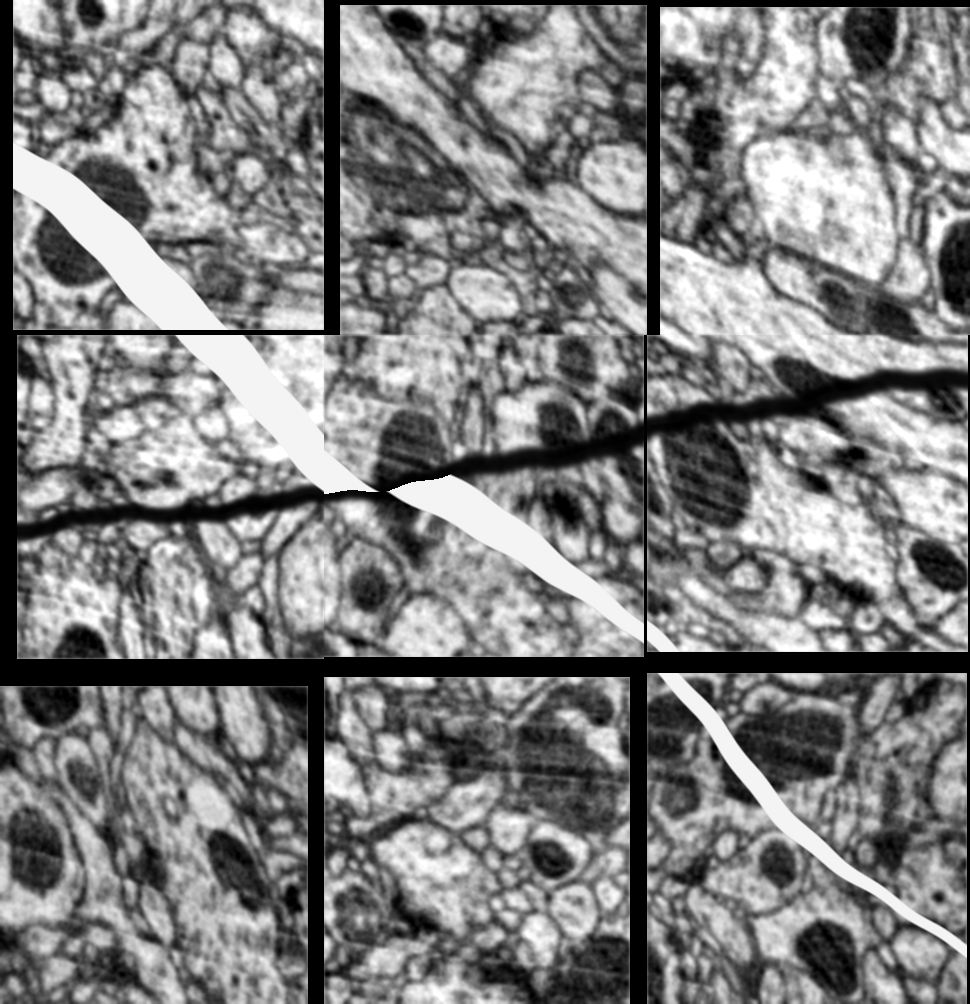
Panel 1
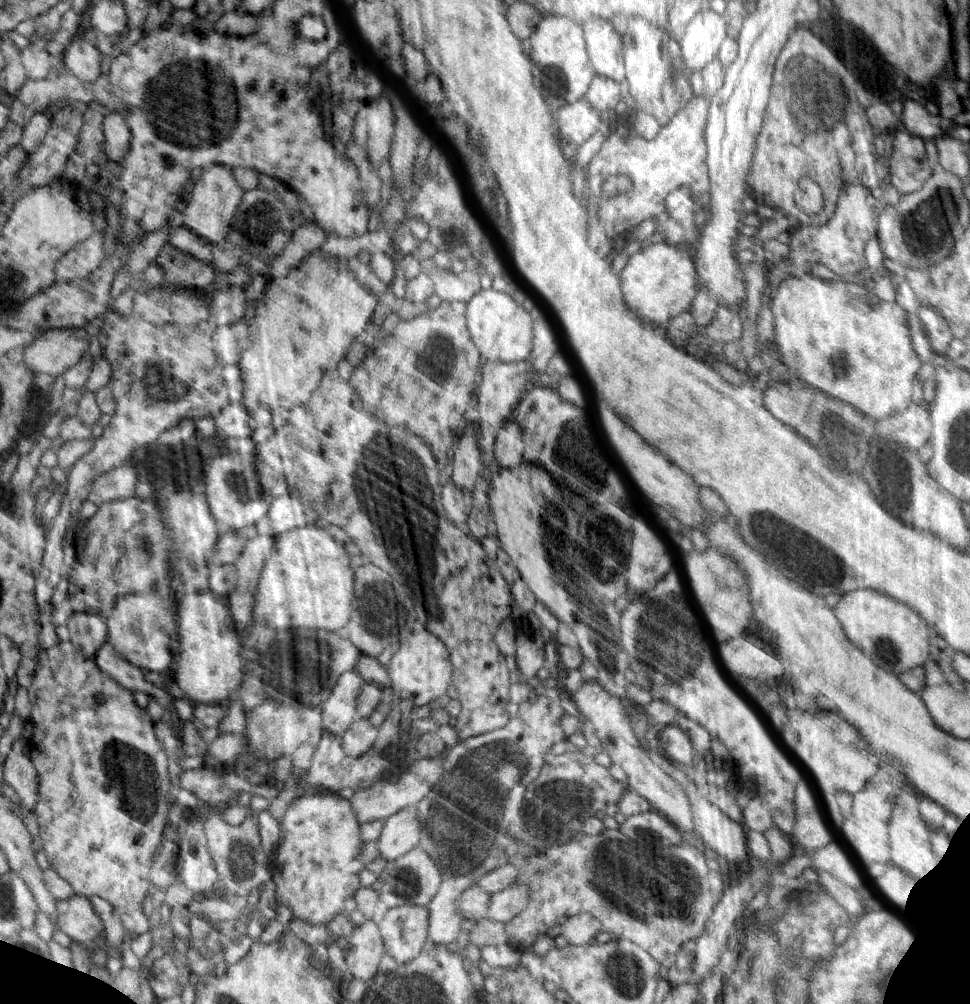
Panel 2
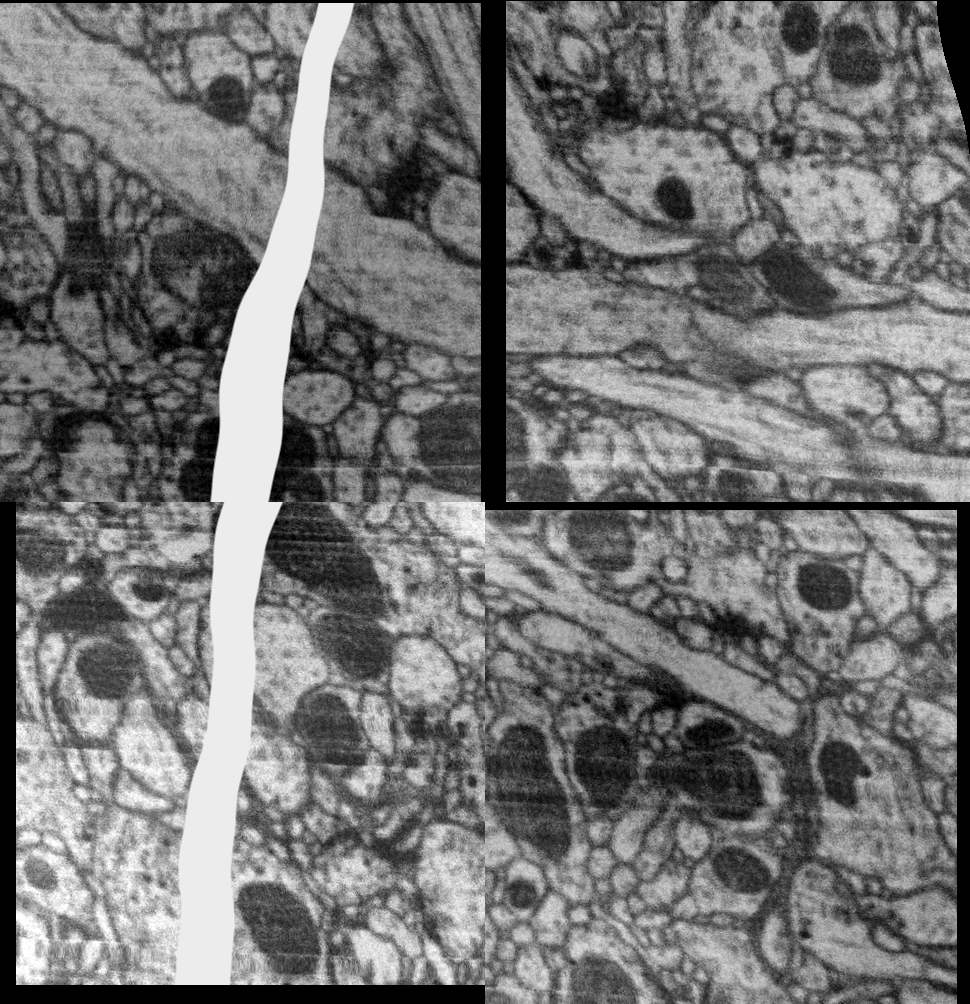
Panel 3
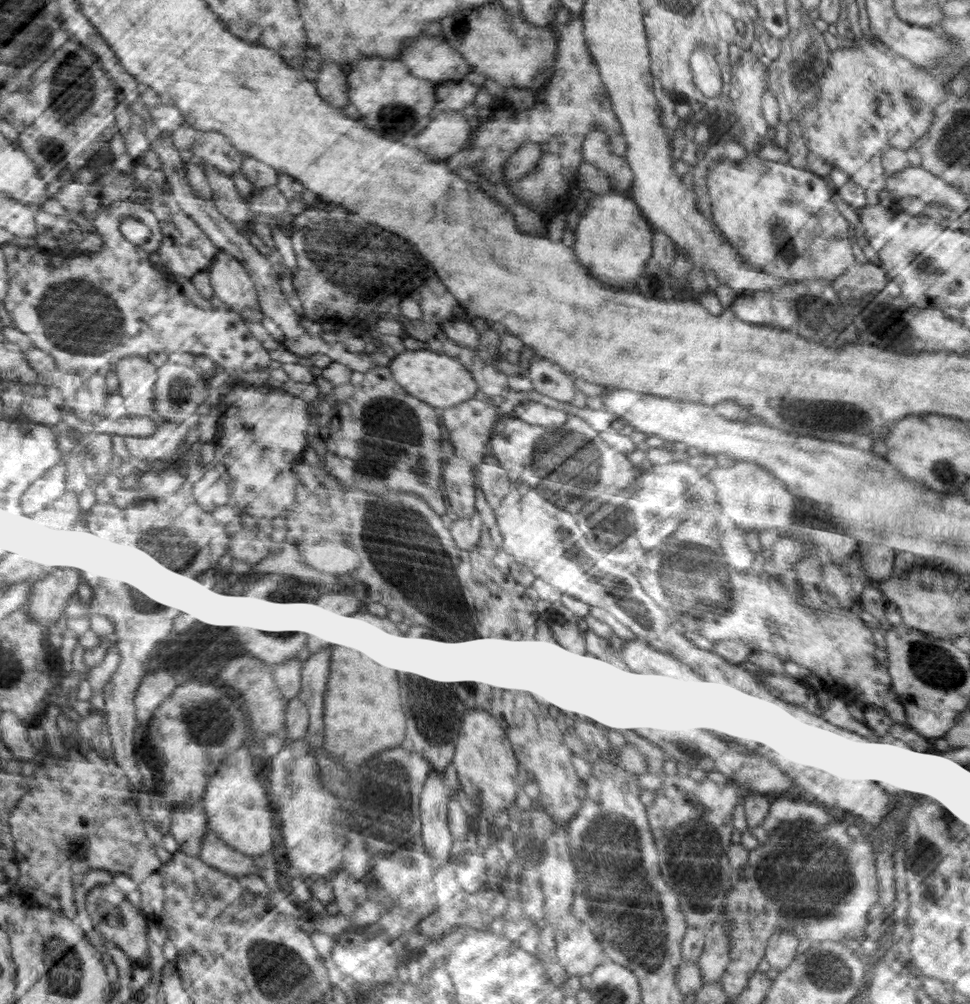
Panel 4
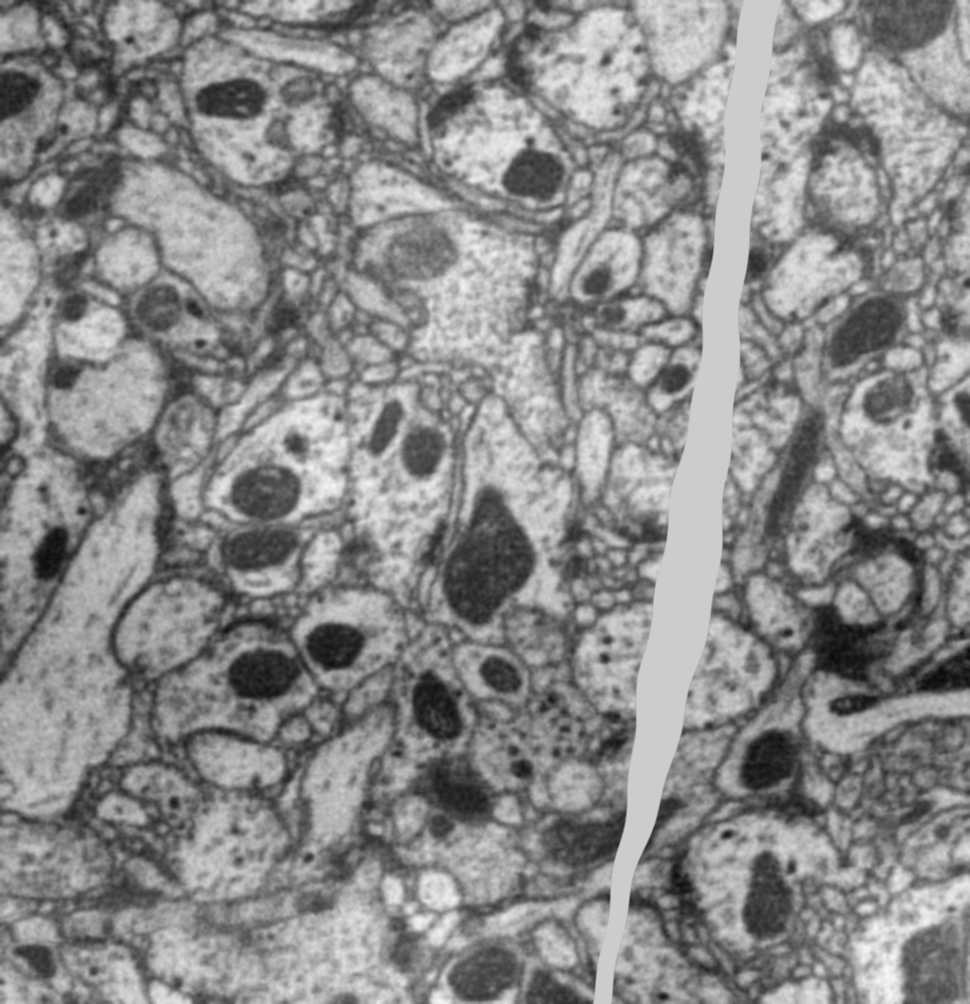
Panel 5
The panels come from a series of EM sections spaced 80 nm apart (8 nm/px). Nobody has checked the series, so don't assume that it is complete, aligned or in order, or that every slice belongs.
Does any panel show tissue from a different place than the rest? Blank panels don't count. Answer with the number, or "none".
5

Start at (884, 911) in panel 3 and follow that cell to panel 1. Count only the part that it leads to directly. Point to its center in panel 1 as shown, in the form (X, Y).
(921, 954)

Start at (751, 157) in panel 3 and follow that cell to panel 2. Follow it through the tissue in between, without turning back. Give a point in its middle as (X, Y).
(936, 330)

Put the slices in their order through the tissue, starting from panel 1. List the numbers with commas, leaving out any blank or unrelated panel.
1, 2, 4, 3

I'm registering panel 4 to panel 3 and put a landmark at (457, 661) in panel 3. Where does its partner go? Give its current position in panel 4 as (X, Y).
(518, 753)

